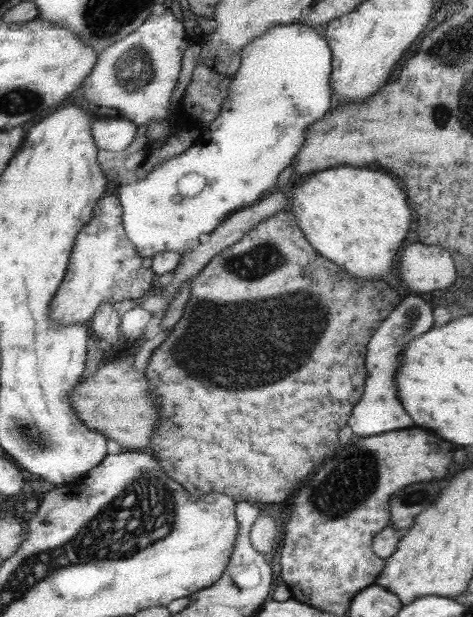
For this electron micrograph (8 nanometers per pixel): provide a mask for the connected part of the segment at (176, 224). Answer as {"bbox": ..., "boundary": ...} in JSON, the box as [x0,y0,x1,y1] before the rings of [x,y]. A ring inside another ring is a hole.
{"bbox":[117,24,333,256],"boundary":[[[272,24],[269,28],[266,28],[266,31],[263,31],[259,36],[256,36],[254,39],[251,39],[249,43],[245,43],[244,47],[240,52],[240,67],[233,76],[233,80],[229,82],[229,96],[225,98],[225,104],[221,106],[219,114],[217,114],[217,120],[207,126],[207,132],[203,134],[201,138],[201,144],[195,144],[191,148],[181,152],[179,156],[173,156],[168,160],[164,160],[155,165],[152,170],[147,173],[146,177],[139,181],[126,182],[123,181],[121,188],[117,191],[121,206],[123,208],[123,220],[124,220],[124,229],[125,234],[129,237],[129,240],[134,244],[137,252],[140,252],[141,256],[150,256],[156,255],[158,252],[163,251],[175,251],[182,254],[182,250],[189,241],[198,243],[202,238],[208,235],[211,230],[216,230],[215,226],[221,224],[221,220],[225,220],[229,214],[237,212],[237,210],[243,209],[243,206],[252,205],[261,194],[259,192],[265,192],[267,188],[271,188],[275,182],[277,182],[277,176],[283,168],[287,168],[293,160],[293,156],[300,152],[302,144],[306,139],[305,131],[309,128],[309,125],[313,125],[315,120],[319,120],[324,117],[331,108],[333,108],[333,93],[329,89],[329,83],[331,82],[332,74],[332,56],[330,53],[330,48],[328,41],[326,41],[320,30],[315,28],[307,27],[302,24]],[[187,172],[197,172],[199,176],[205,178],[205,184],[199,194],[195,196],[181,196],[177,192],[177,180],[187,174]]]}

